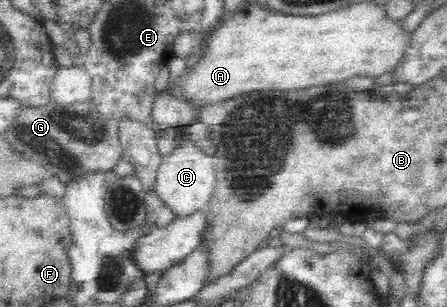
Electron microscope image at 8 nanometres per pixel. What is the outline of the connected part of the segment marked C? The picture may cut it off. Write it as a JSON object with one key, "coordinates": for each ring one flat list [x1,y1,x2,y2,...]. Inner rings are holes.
{"coordinates":[[187,131,186,139,175,145,172,152,164,156,155,177,156,194,170,207,174,216,190,215,192,212,206,209,209,199,217,186,215,159,205,151,199,143,190,138]]}

